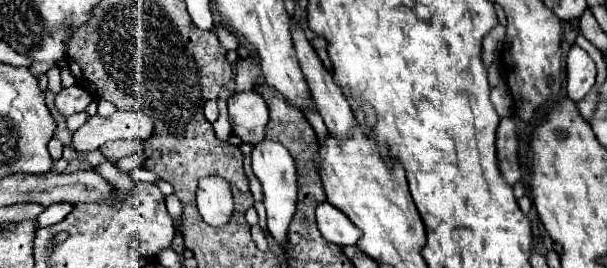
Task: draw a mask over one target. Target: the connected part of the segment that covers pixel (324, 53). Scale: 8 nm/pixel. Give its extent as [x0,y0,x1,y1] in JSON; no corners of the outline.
[312,37,332,71]

